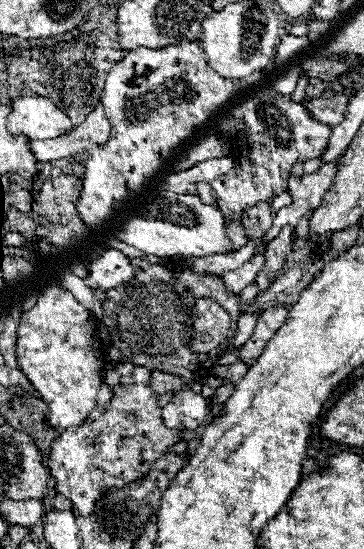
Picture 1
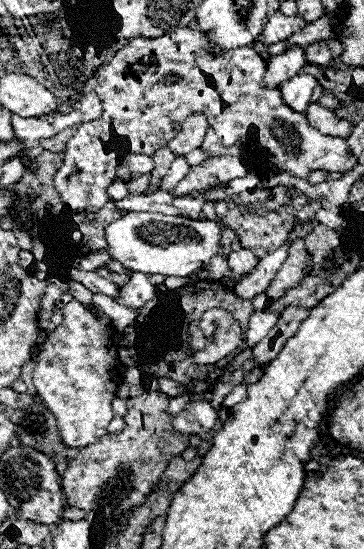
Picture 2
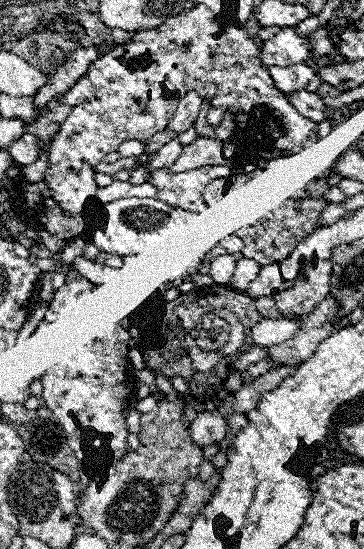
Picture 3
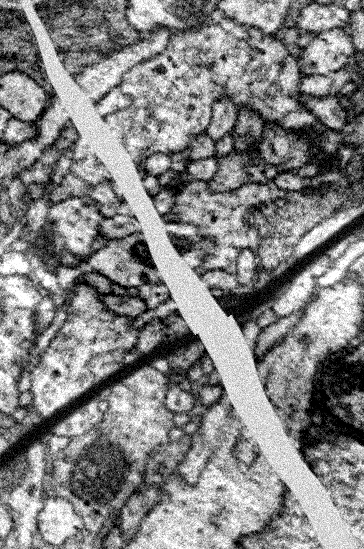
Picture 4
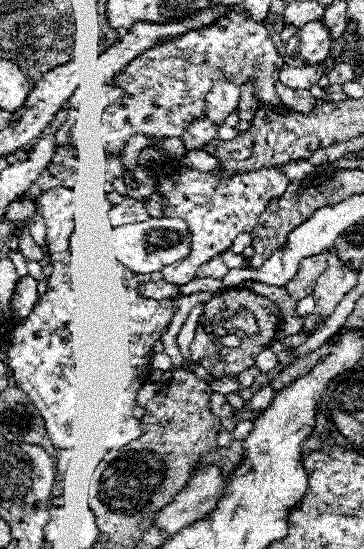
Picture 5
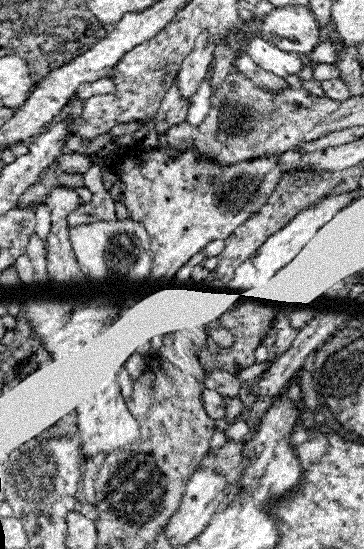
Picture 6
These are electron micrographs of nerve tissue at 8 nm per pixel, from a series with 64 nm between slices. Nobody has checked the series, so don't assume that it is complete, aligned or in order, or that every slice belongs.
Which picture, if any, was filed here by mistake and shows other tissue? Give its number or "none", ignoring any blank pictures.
none

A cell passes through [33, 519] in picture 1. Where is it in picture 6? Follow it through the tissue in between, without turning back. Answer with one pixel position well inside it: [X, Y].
[19, 538]

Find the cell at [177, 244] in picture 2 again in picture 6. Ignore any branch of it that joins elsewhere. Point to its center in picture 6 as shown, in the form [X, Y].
[107, 260]

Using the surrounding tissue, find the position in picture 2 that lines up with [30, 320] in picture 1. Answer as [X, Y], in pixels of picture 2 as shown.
[50, 349]

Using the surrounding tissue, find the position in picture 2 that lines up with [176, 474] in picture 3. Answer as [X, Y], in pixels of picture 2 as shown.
[161, 452]

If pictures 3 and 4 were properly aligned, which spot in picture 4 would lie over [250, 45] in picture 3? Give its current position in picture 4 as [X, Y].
[286, 63]

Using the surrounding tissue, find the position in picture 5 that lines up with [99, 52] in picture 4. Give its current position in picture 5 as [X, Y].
[68, 53]

